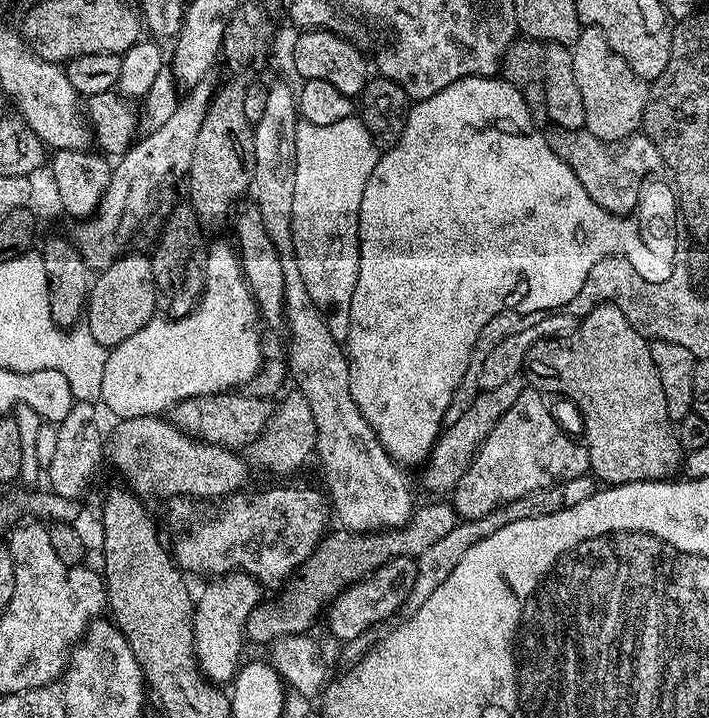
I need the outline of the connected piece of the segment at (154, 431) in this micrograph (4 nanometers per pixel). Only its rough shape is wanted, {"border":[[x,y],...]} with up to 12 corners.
{"border":[[171,419],[120,420],[106,460],[137,496],[231,497],[247,459]]}

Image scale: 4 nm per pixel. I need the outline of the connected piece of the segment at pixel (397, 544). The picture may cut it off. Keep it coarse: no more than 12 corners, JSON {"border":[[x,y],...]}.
{"border":[[424,504],[383,532],[331,529],[281,589],[250,609],[245,637],[309,633],[353,584],[419,558],[458,522]]}

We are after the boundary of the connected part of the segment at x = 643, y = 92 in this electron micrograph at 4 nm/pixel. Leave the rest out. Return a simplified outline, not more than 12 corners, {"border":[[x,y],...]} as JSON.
{"border":[[581,27],[570,48],[586,106],[600,140],[637,135],[649,81]]}

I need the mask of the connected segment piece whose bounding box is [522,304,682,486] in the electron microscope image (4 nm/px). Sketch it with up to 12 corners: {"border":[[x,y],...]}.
{"border":[[618,306],[534,342],[527,383],[576,403],[597,481],[681,471],[652,345]]}

